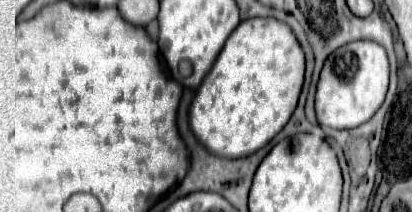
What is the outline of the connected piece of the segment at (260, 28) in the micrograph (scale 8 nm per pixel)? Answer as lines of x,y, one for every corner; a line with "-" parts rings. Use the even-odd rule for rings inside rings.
250,18
240,22
240,26
226,40
218,60
204,78
198,94
190,106
190,128
196,138
216,156
242,158
264,148
290,120
296,110
298,96
304,84
304,50
296,40
288,24
276,18

